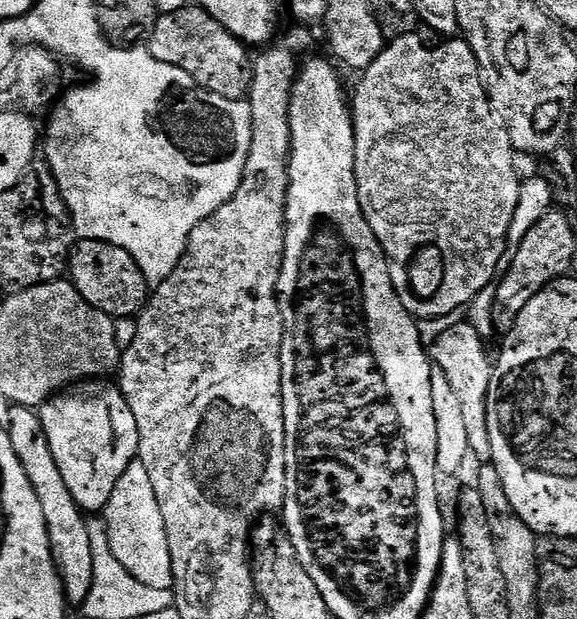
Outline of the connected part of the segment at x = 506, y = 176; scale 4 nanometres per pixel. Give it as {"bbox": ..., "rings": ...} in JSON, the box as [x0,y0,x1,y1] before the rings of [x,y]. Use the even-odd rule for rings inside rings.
{"bbox":[350,32,522,320],"rings":[[[405,32],[398,40],[388,42],[368,69],[359,75],[360,83],[356,86],[356,95],[353,93],[350,98],[360,207],[378,244],[384,249],[384,256],[388,259],[388,271],[402,308],[406,308],[406,312],[417,320],[442,317],[455,310],[464,310],[467,302],[475,303],[482,290],[491,287],[497,281],[496,269],[507,248],[507,233],[514,219],[515,208],[518,207],[522,183],[522,175],[516,171],[517,151],[512,145],[508,130],[504,127],[504,121],[492,109],[480,61],[467,42],[452,41],[456,40],[448,40],[441,46],[430,48],[419,39],[416,32]]]}

